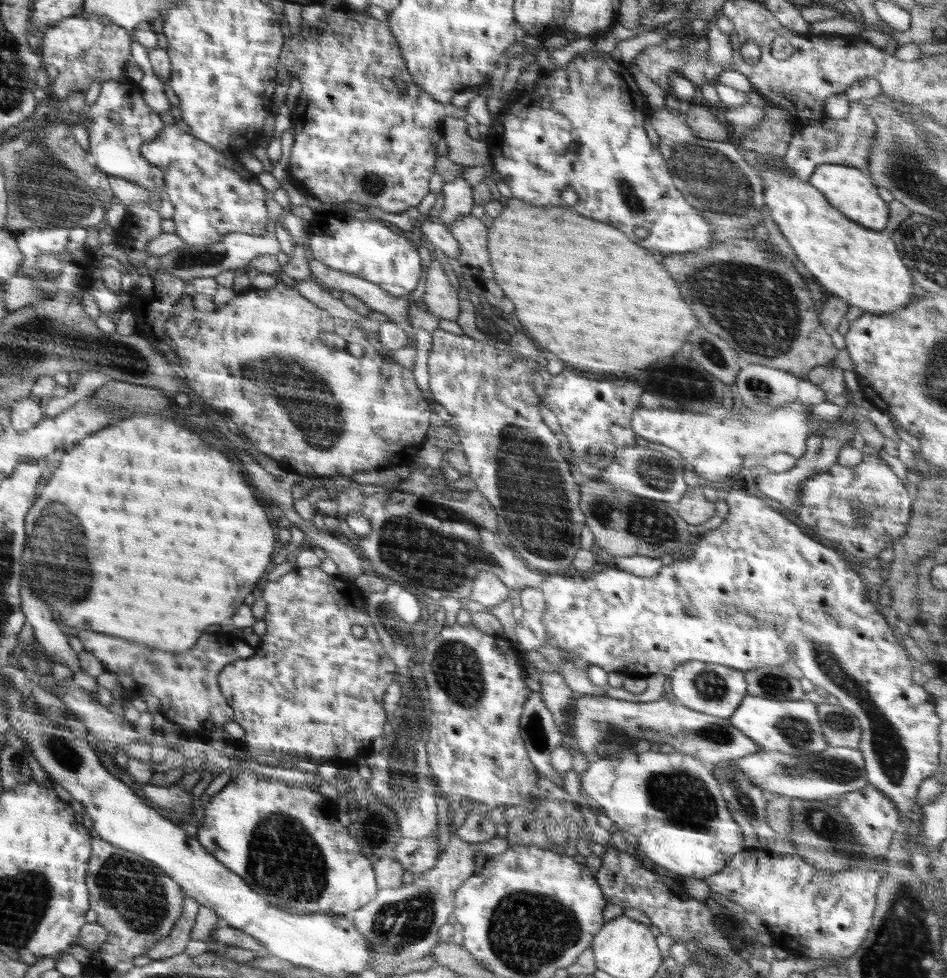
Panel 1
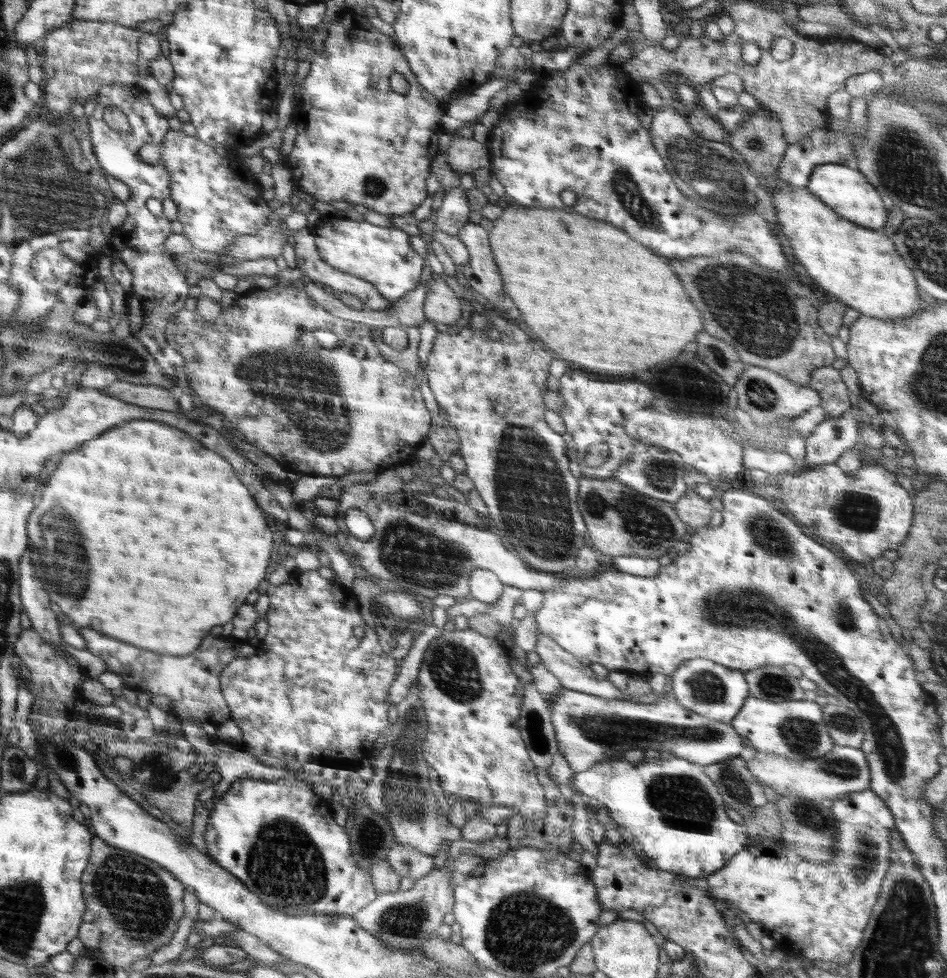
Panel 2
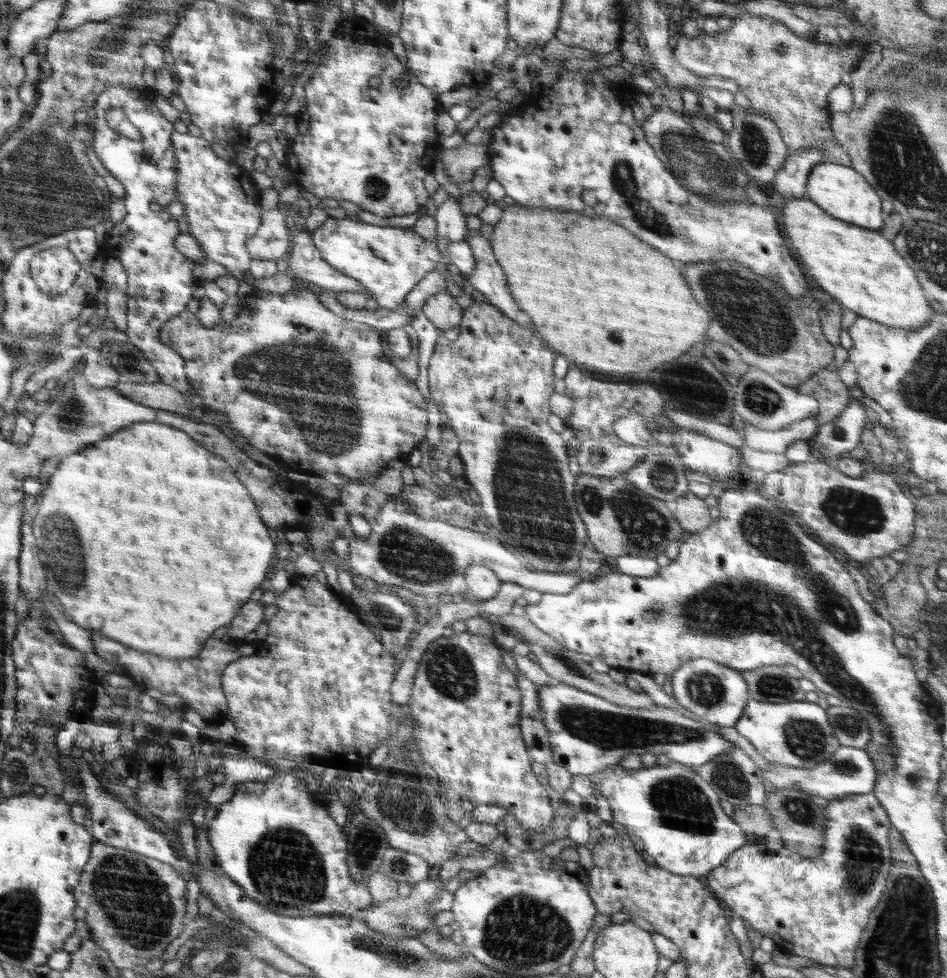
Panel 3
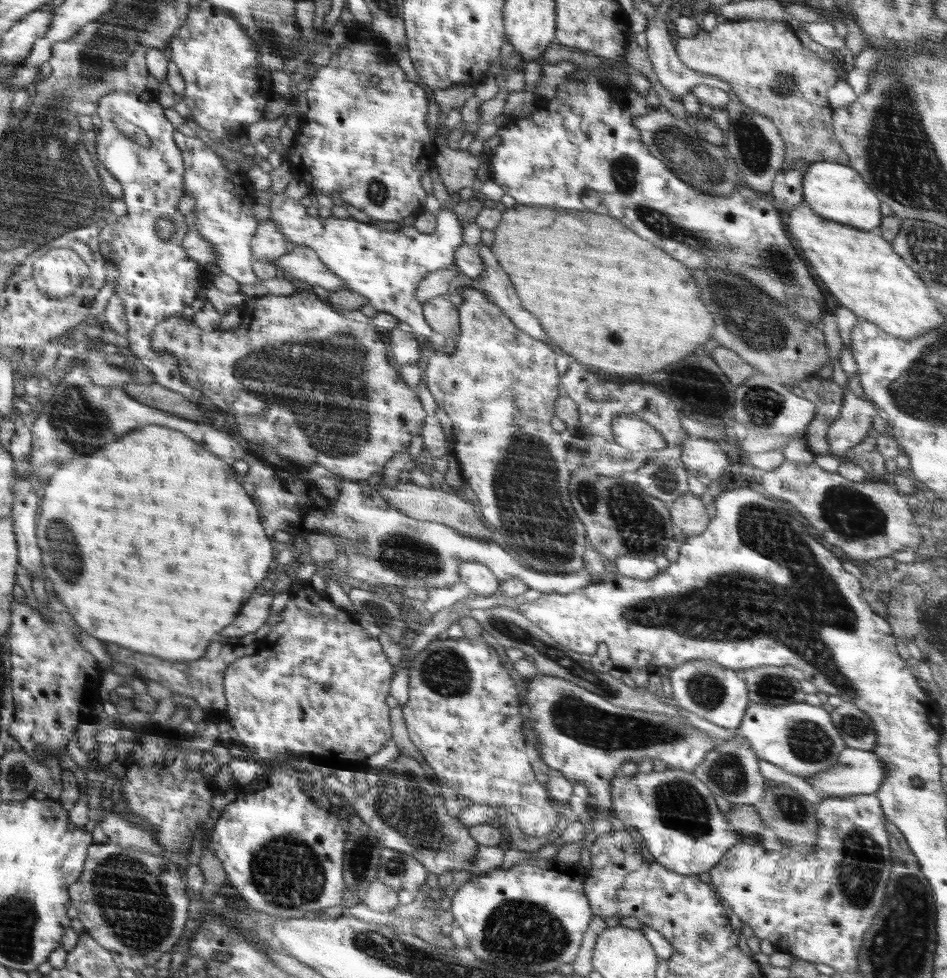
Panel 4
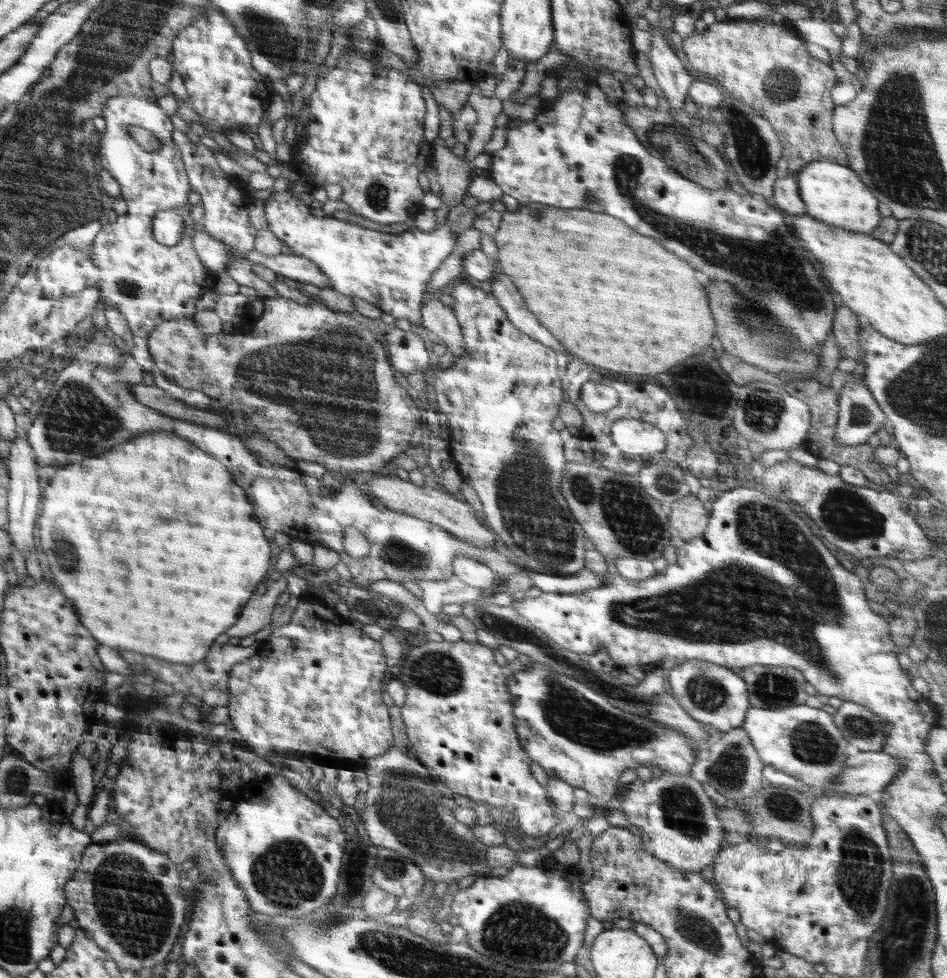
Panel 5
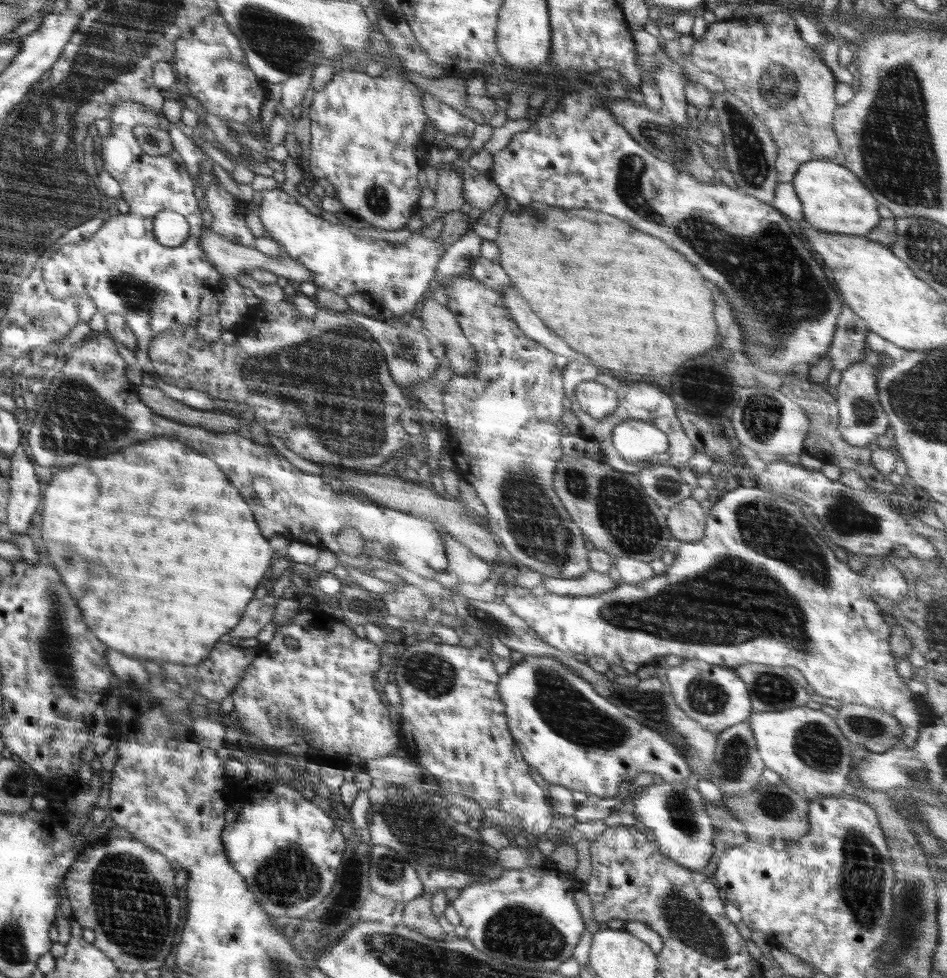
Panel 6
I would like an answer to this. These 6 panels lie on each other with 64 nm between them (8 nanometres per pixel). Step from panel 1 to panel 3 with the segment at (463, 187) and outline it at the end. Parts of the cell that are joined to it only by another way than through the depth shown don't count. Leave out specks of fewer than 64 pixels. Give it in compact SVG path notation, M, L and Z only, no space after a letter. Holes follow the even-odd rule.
M453 197L448 199L437 208L437 242L432 244L430 240L417 236L413 226L403 227L382 227L374 224L368 224L360 221L352 215L344 219L328 217L314 232L308 232L309 237L314 242L314 247L320 252L321 258L332 268L346 276L358 281L373 296L377 308L387 308L394 310L405 302L406 295L420 282L420 279L426 274L434 271L437 264L449 264L448 244L461 242L464 240L467 230L467 219L462 212L459 201Z

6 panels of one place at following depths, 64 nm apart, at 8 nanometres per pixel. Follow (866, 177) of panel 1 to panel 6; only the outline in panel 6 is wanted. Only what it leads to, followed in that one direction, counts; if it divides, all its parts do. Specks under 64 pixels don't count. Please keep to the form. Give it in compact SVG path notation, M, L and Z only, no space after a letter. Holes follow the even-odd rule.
M816 159L804 162L791 181L802 203L804 221L824 232L839 232L865 236L876 226L881 217L877 200L860 180L843 165L832 159Z

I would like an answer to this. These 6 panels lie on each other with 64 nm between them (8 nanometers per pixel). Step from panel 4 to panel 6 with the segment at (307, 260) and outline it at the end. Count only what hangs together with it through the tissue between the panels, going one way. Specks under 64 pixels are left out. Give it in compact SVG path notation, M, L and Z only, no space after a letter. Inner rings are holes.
M208 228L202 233L200 239L200 248L204 252L204 256L208 258L214 268L221 274L221 276L230 276L230 278L239 278L239 274L250 273L255 268L263 268L269 270L277 276L283 276L288 280L294 280L298 282L311 282L311 272L302 266L298 261L290 259L287 255L282 254L280 257L268 257L262 252L248 247L242 246L242 244L234 244L231 240L228 240L225 236L217 235L214 231L208 230Z

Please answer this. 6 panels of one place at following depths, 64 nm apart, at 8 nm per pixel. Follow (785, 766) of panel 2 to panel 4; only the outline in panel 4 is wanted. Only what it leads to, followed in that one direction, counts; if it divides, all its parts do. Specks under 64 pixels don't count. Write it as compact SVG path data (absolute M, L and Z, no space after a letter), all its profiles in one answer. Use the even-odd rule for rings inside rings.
M847 747L838 757L838 762L828 770L813 776L800 776L808 781L822 796L847 797L860 794L875 794L885 779L885 764L872 751Z

